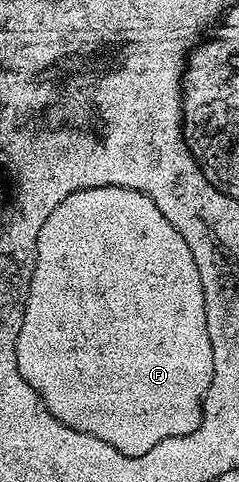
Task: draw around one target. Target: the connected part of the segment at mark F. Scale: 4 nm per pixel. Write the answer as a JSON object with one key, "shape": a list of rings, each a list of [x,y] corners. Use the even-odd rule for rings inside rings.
{"shape":[[[99,186],[67,194],[67,198],[47,214],[47,222],[43,222],[43,230],[39,230],[35,274],[28,277],[28,281],[29,296],[17,339],[19,374],[23,374],[27,386],[39,394],[56,420],[63,422],[63,426],[71,426],[71,430],[91,434],[91,438],[99,438],[99,442],[107,442],[107,446],[115,446],[117,452],[128,456],[142,456],[167,438],[179,438],[199,430],[201,409],[215,374],[213,347],[207,334],[203,278],[199,278],[199,266],[195,266],[191,246],[187,246],[183,234],[163,218],[163,210],[159,210],[147,194],[123,186]]]}

